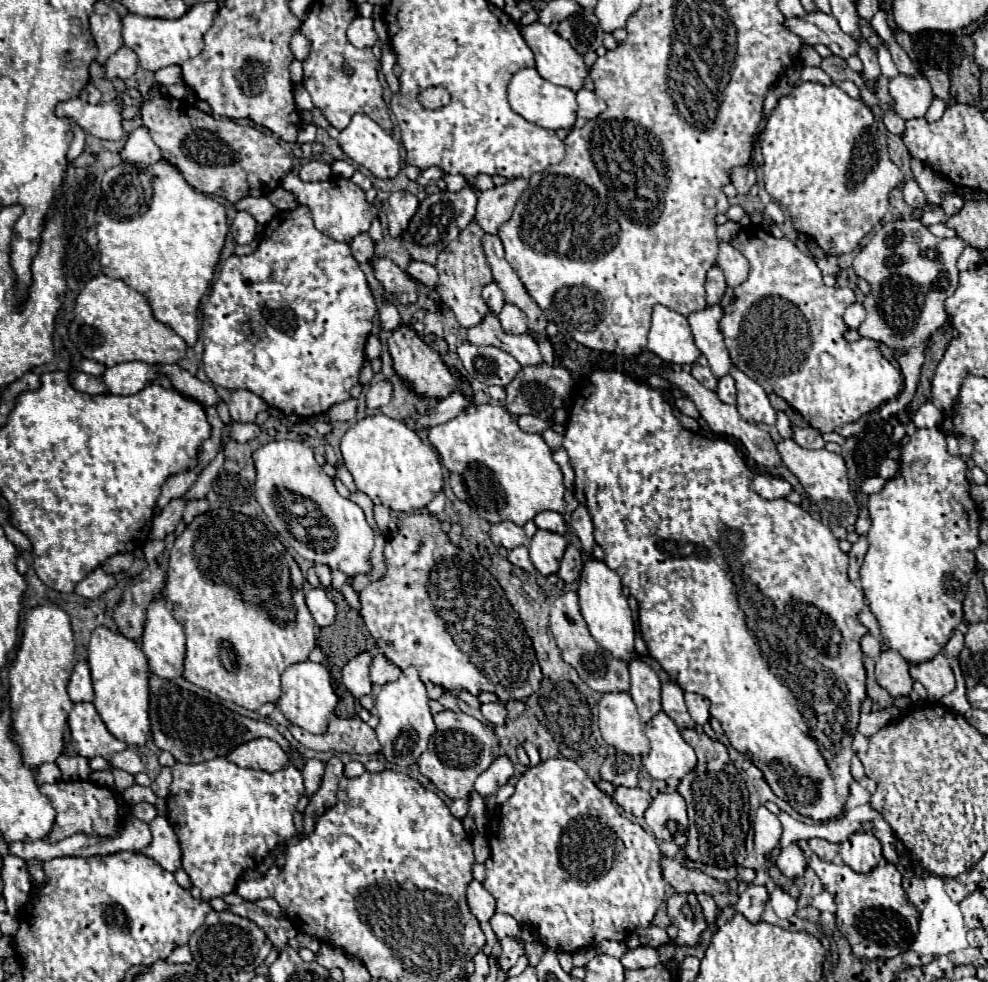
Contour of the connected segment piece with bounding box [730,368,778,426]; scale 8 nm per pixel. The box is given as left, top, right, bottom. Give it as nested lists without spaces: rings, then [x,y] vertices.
[[[732,368],[730,376],[736,380],[736,390],[738,390],[736,406],[738,406],[738,412],[744,416],[744,420],[748,420],[750,424],[764,422],[772,426],[776,422],[778,412],[772,408],[764,388],[752,378],[748,378],[744,372],[740,372],[738,368]]]

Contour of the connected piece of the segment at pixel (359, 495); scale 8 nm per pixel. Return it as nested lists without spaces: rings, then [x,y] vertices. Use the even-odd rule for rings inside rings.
[[[352,492],[352,496],[350,496],[350,500],[352,502],[356,502],[362,510],[364,510],[364,514],[366,514],[366,520],[368,520],[368,524],[374,528],[374,532],[378,534],[380,530],[378,530],[378,526],[376,526],[376,522],[374,522],[374,514],[372,514],[372,500],[364,494],[364,492]]]

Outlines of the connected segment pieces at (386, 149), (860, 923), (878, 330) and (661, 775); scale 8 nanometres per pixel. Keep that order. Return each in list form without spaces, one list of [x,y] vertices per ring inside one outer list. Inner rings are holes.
[[[356,114],[352,122],[340,130],[340,148],[376,178],[394,178],[400,172],[400,146],[366,114]]]
[[[806,840],[796,842],[804,852],[808,866],[818,874],[824,888],[834,896],[838,904],[836,926],[846,936],[852,946],[854,956],[860,960],[894,958],[910,950],[914,936],[918,934],[918,910],[908,900],[902,886],[902,872],[894,864],[876,866],[870,874],[856,874],[850,866],[836,866],[834,862],[824,862],[814,852],[810,852]]]
[[[910,218],[884,224],[854,258],[854,272],[872,286],[864,300],[866,320],[858,328],[860,336],[878,340],[894,352],[902,352],[896,354],[896,360],[904,376],[904,386],[894,400],[880,408],[882,420],[902,412],[914,398],[924,364],[926,340],[948,322],[944,300],[952,296],[958,286],[956,260],[964,246],[966,242],[962,238],[938,238],[918,218]]]
[[[664,712],[646,724],[646,736],[650,740],[650,754],[642,758],[642,764],[654,780],[680,780],[696,768],[694,750],[684,742],[678,726]]]

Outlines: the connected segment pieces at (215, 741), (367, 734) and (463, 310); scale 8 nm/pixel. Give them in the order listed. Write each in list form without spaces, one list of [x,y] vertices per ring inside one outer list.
[[[150,672],[148,682],[150,682],[150,724],[152,724],[154,744],[160,750],[170,752],[178,762],[184,762],[184,764],[204,762],[204,760],[228,754],[238,744],[266,736],[286,748],[286,754],[294,766],[298,768],[304,766],[302,754],[296,748],[292,748],[290,742],[274,726],[260,722],[260,720],[250,720],[246,716],[240,716],[220,704],[214,704],[188,690],[182,690],[172,680],[154,676],[152,672]]]
[[[338,718],[330,720],[326,734],[310,734],[298,726],[290,726],[292,736],[310,750],[320,752],[344,752],[344,754],[378,754],[380,744],[376,732],[356,718]]]
[[[470,222],[460,232],[460,236],[448,244],[448,248],[438,256],[438,262],[436,262],[436,270],[440,274],[436,292],[442,296],[442,302],[454,312],[454,316],[462,328],[472,328],[474,324],[480,324],[490,314],[488,304],[480,296],[482,286],[492,282],[492,272],[486,264],[486,258],[484,258],[482,246],[480,246],[482,234],[484,234],[482,228],[476,222]]]

